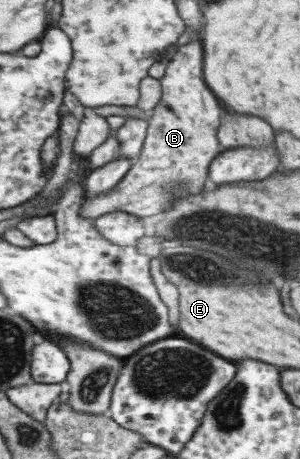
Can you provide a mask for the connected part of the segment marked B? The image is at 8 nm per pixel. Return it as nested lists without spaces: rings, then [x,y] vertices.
[[[195,39],[176,50],[163,76],[158,79],[161,97],[145,121],[147,128],[139,155],[131,161],[129,170],[113,189],[85,200],[79,216],[93,221],[103,214],[118,211],[147,217],[169,207],[173,199],[195,195],[203,190],[207,167],[221,151],[217,131],[221,109],[206,78],[202,43]]]

